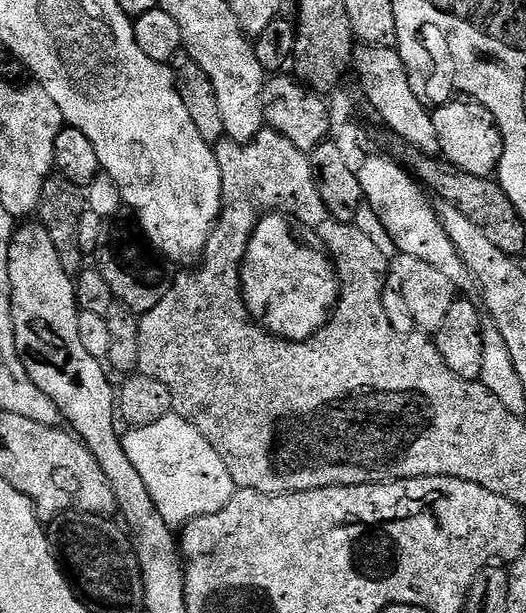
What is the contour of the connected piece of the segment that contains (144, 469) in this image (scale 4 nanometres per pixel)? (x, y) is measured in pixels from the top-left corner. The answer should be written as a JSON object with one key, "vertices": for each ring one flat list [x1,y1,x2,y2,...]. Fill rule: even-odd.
{"vertices":[[172,414,161,418,161,422,153,422,153,426,130,429,122,441,125,454,131,457,137,474,141,474,141,482,145,482,153,502,157,502,161,518,169,525,182,526,193,518,217,514,237,491,225,462,221,462,221,454,217,454,217,450,213,450,207,439,185,418]]}

